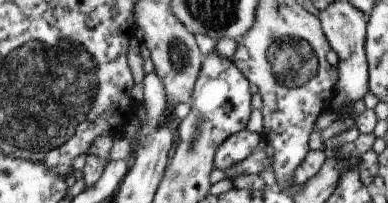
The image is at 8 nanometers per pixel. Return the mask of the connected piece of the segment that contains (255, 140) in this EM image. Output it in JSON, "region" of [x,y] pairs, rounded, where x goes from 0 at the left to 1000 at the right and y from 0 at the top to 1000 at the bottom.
{"region":[[[626,635],[582,680],[559,724],[546,788],[546,828],[559,828],[575,847],[606,808],[616,808],[621,788],[631,788],[642,759],[668,724],[673,670],[639,650]]]}

